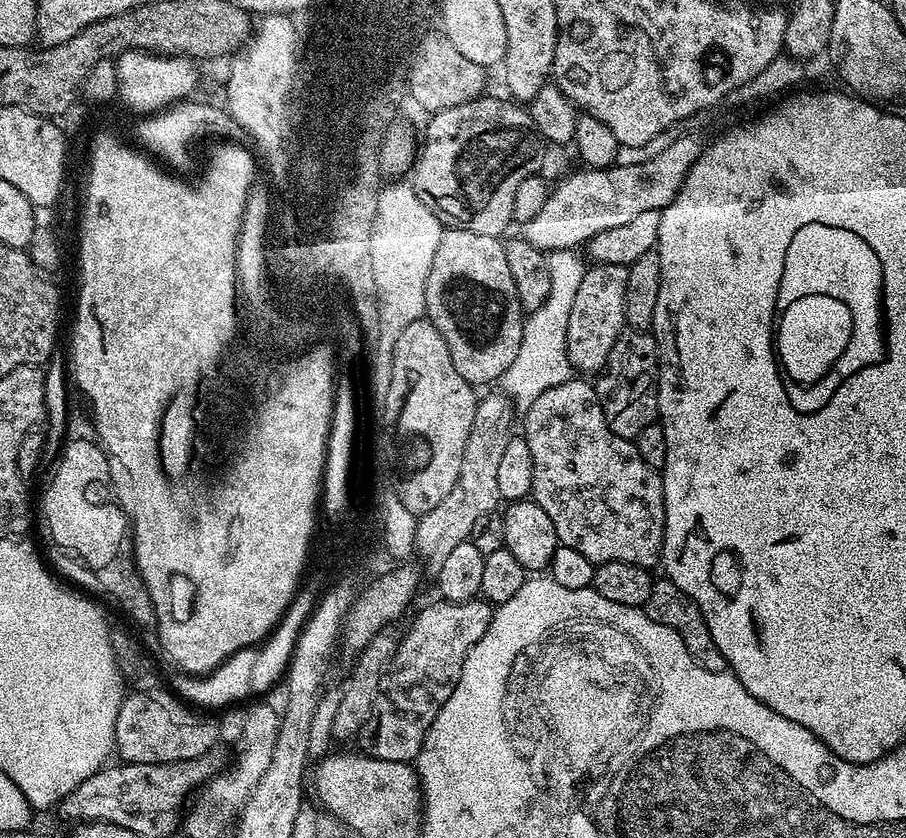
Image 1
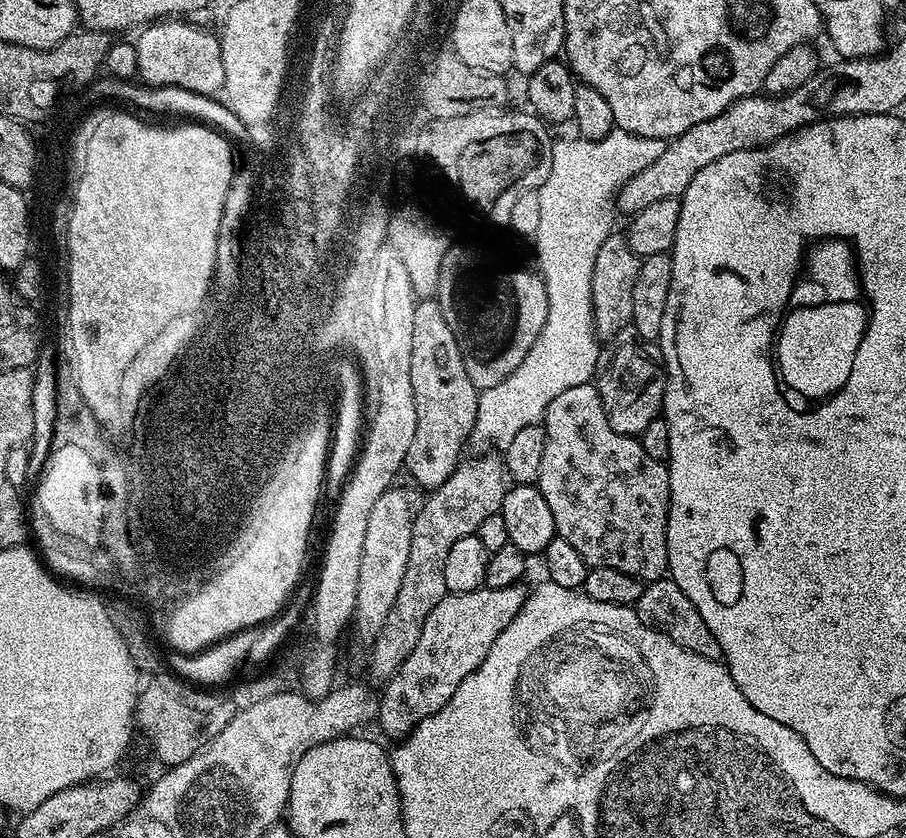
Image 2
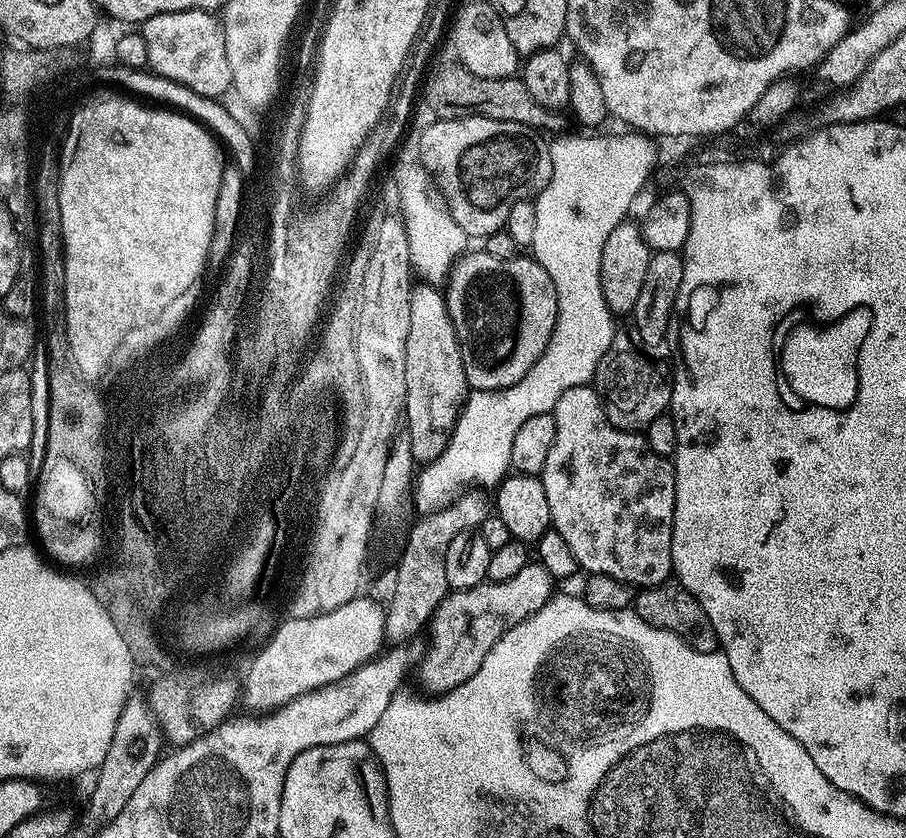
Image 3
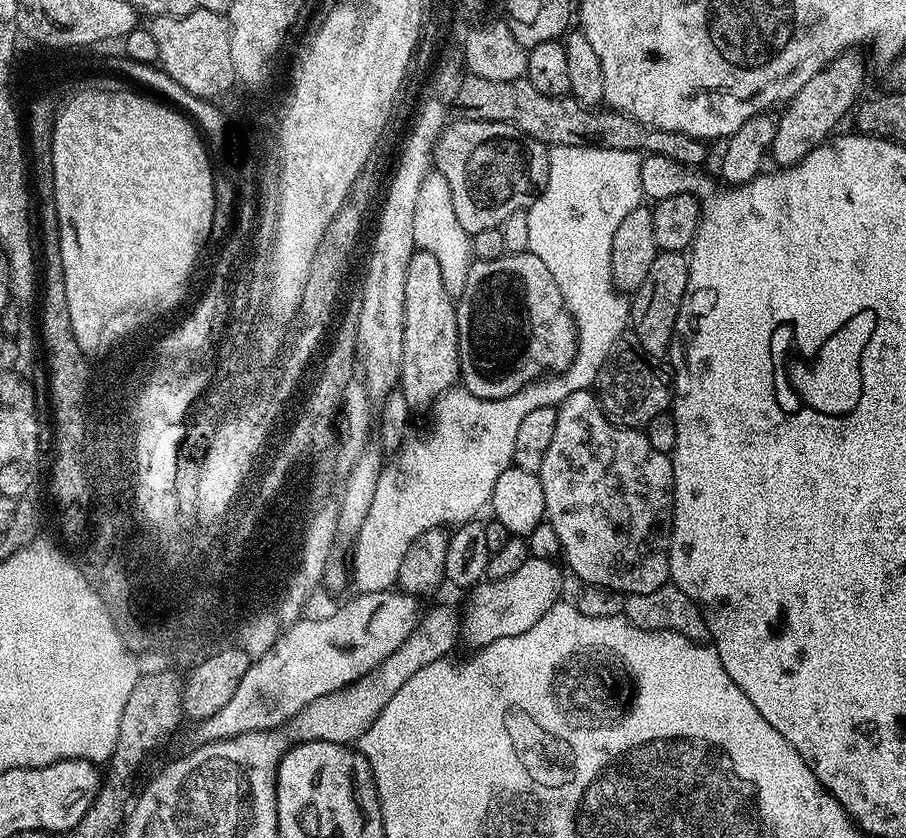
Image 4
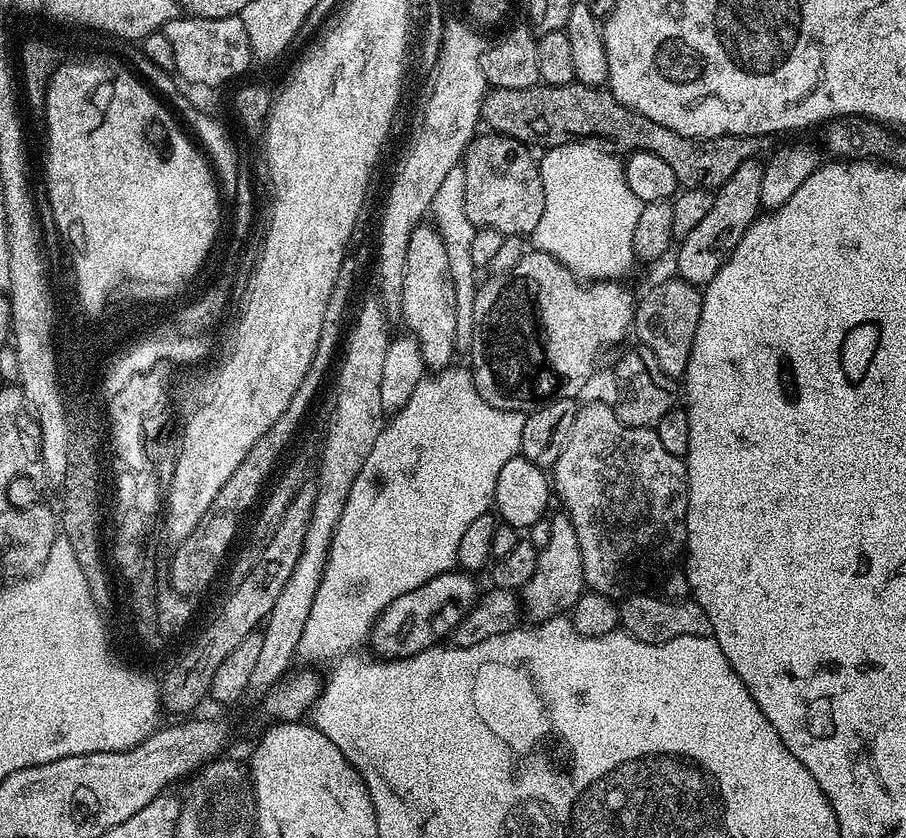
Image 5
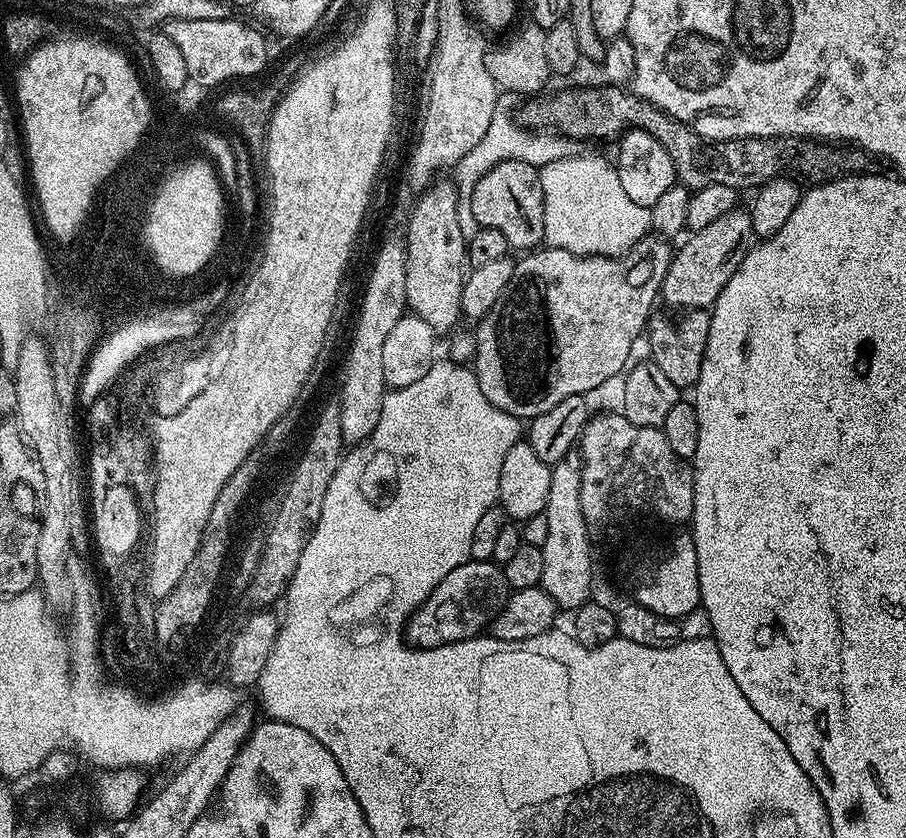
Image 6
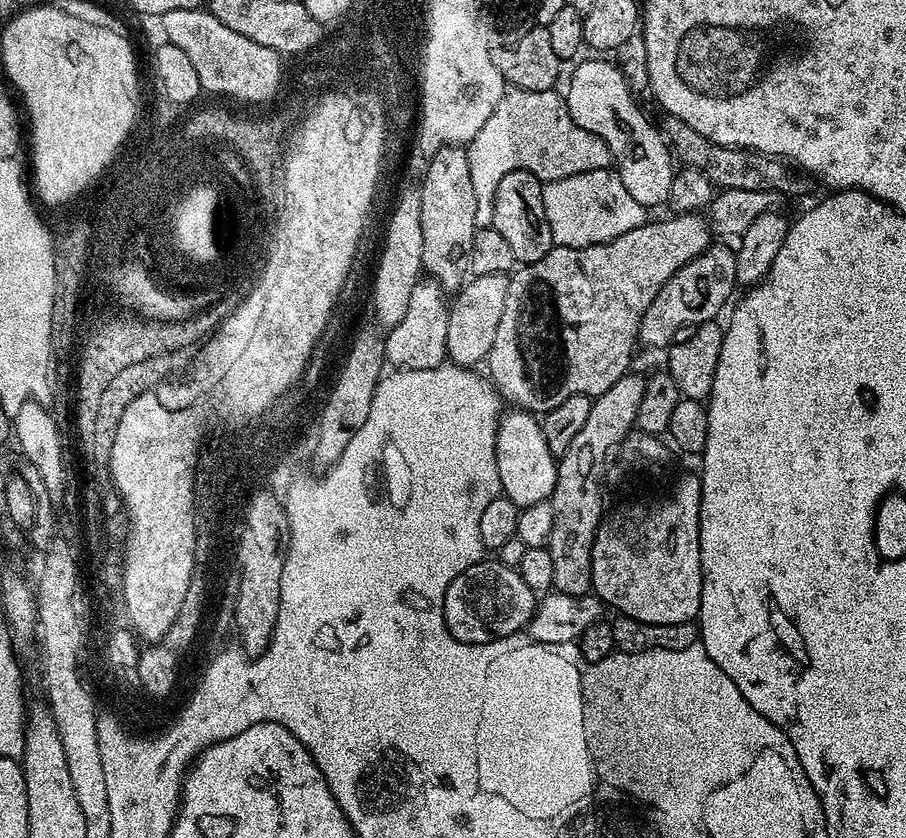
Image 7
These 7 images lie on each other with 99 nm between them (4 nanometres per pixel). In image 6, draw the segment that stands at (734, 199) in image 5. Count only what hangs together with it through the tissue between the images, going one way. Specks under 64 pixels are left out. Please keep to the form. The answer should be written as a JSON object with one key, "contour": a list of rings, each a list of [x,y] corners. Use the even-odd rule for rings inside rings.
{"contour":[[[737,206],[732,211],[722,214],[718,222],[710,222],[702,230],[691,233],[681,248],[675,249],[670,266],[666,270],[662,300],[672,308],[679,310],[708,310],[722,294],[726,282],[738,270],[742,258],[748,253],[754,240],[751,211]]]}

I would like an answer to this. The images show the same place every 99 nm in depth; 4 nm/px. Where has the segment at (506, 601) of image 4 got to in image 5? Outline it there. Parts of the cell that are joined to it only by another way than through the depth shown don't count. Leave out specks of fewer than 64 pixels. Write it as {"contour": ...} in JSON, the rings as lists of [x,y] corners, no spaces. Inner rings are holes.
{"contour":[[[567,514],[551,517],[550,542],[539,549],[538,566],[534,578],[522,589],[522,608],[533,622],[551,620],[552,617],[571,613],[574,602],[586,590],[582,570],[582,550],[578,546],[578,534],[574,534],[574,522]]]}

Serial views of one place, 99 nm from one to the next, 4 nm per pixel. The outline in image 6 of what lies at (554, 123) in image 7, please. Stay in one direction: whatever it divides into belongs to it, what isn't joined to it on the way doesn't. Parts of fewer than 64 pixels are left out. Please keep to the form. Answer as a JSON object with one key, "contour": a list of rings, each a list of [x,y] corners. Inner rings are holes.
{"contour":[[[500,110],[493,116],[490,126],[486,126],[486,134],[482,134],[482,142],[478,142],[478,146],[474,146],[474,150],[470,150],[470,154],[466,154],[460,159],[460,163],[455,169],[457,172],[454,180],[457,185],[471,186],[477,184],[498,162],[518,160],[527,164],[543,166],[573,155],[573,152],[573,141],[569,140],[567,136],[561,136],[552,130],[533,130],[520,122],[515,124],[504,113],[504,110]]]}

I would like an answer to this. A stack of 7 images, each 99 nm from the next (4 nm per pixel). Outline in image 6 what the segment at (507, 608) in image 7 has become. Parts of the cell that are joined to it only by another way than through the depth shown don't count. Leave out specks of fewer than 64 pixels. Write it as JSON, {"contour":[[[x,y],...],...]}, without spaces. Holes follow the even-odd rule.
{"contour":[[[469,558],[462,566],[458,566],[458,570],[450,570],[450,574],[446,574],[446,578],[434,586],[424,603],[408,617],[402,628],[403,639],[405,636],[409,645],[418,648],[437,648],[443,644],[458,644],[462,640],[479,637],[479,632],[489,627],[490,617],[504,607],[504,601],[509,595],[510,589],[504,581],[504,573],[495,563]]]}

